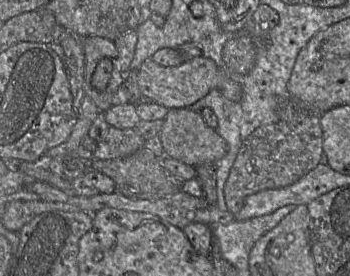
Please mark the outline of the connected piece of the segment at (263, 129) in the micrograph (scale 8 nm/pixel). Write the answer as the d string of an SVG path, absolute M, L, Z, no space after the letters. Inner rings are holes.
M306 117L302 121L279 120L258 127L245 139L230 169L224 186L227 210L236 215L247 196L292 185L320 163L323 153L320 117Z

